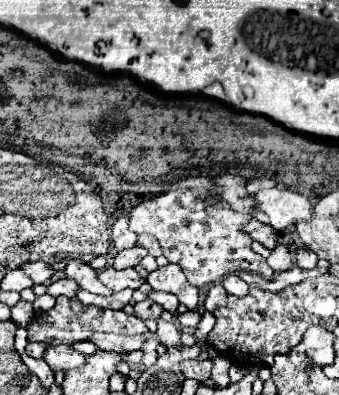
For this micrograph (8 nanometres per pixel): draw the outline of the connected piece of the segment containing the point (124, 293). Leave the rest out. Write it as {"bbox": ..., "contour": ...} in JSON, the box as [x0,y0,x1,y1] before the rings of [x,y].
{"bbox":[76,289,132,309],"contour":[[[78,289],[76,297],[84,303],[84,305],[94,305],[94,307],[102,307],[102,309],[122,309],[130,299],[132,299],[132,289],[122,289],[118,293],[112,293],[110,297],[102,297],[102,295],[92,295],[84,289]]]}

